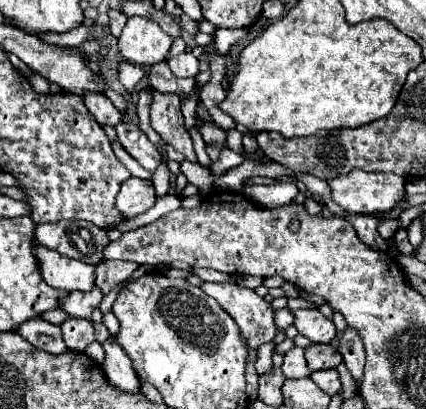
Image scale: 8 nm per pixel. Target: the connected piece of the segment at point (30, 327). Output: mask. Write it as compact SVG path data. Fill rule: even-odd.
M30 318L24 324L18 326L16 330L22 338L26 338L32 346L46 350L50 354L64 354L68 348L62 340L62 332L60 326L54 326L42 318Z

